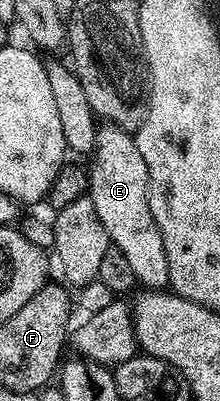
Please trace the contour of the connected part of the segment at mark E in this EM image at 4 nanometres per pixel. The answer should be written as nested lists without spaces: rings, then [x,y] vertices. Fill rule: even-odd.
[[[105,124],[96,131],[91,151],[93,163],[88,163],[89,193],[87,197],[95,204],[99,220],[107,232],[110,243],[127,258],[136,281],[145,288],[169,286],[167,252],[163,248],[163,236],[151,216],[149,203],[149,177],[147,164],[139,156],[137,139],[120,126]]]

